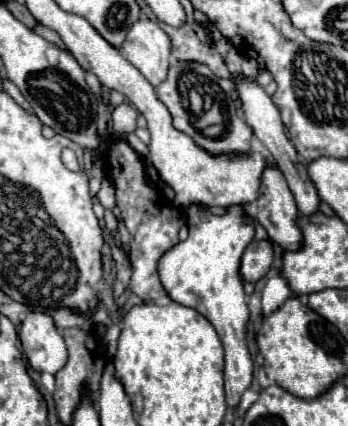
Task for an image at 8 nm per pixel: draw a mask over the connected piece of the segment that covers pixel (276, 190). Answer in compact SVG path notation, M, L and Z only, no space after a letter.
M267 168L261 176L261 196L257 198L255 220L285 252L295 252L303 248L299 210L283 178L283 172L277 168Z

